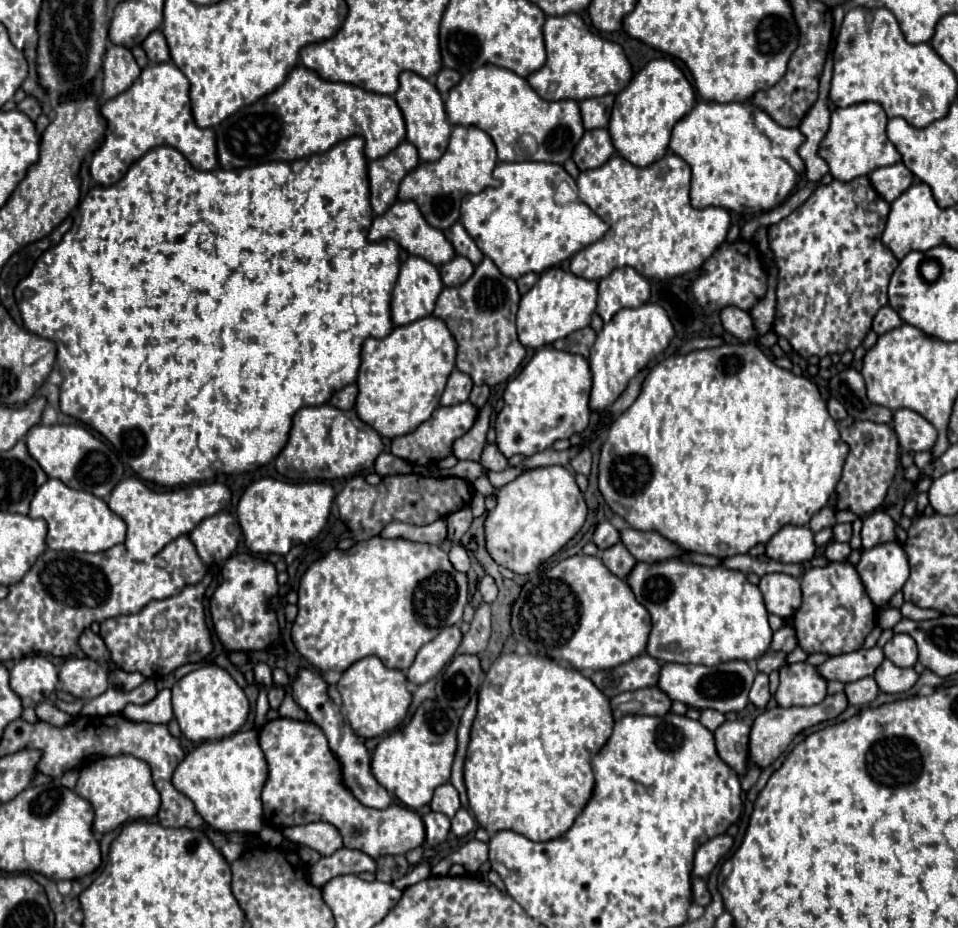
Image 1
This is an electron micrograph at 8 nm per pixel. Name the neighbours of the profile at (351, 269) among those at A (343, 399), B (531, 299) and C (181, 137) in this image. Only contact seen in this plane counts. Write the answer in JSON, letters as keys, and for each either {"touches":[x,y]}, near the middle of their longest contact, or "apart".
{"A":{"touches":[340,389]},"B":"apart","C":{"touches":[148,151]}}

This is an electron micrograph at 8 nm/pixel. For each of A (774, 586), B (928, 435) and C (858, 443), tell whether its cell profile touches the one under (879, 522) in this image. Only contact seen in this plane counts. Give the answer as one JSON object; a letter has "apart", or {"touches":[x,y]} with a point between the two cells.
{"A":"apart","B":"apart","C":{"touches":[871,511]}}

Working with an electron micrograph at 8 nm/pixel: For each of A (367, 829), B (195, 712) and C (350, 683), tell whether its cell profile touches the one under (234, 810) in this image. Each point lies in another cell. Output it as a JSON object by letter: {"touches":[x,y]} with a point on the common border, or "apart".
{"A":{"touches":[267,776]},"B":{"touches":[218,739]},"C":"apart"}

